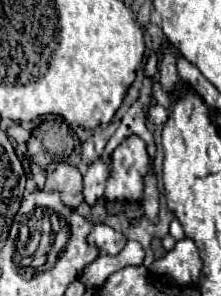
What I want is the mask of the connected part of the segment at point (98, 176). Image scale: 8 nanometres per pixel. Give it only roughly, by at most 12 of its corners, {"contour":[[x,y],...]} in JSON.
{"contour":[[97,159],[83,177],[83,197],[95,207],[103,195],[109,159]]}

